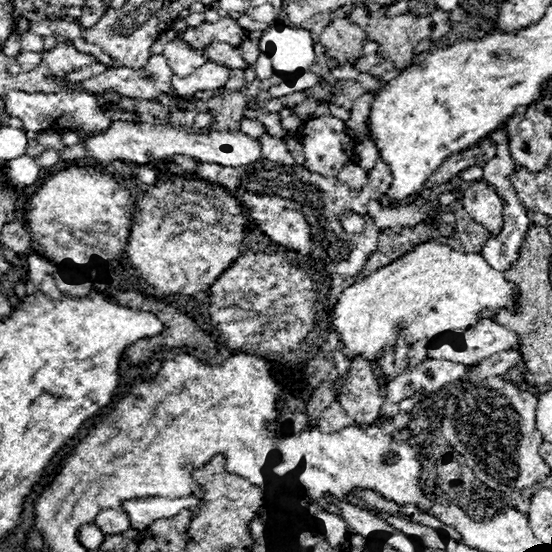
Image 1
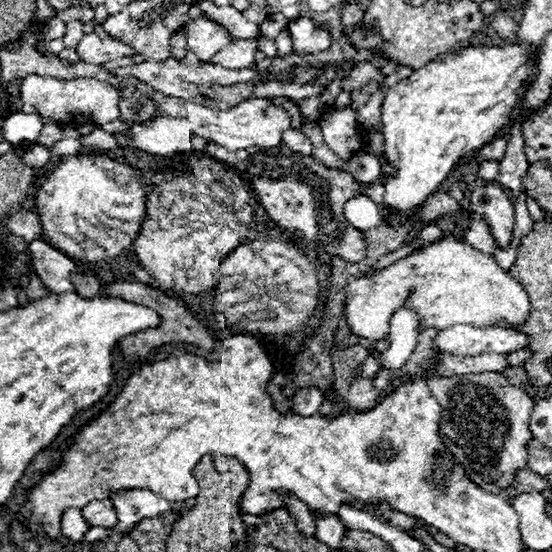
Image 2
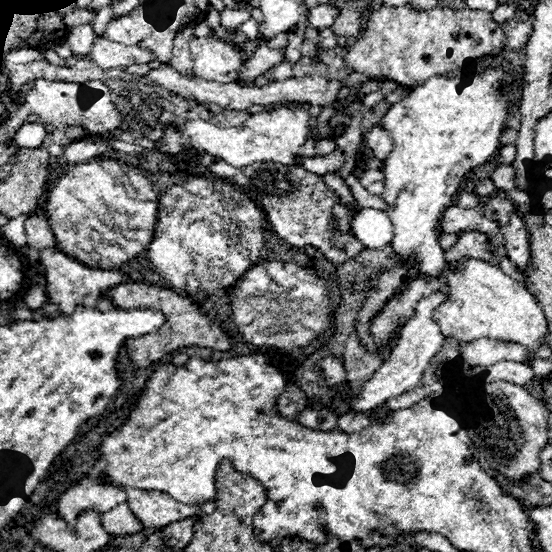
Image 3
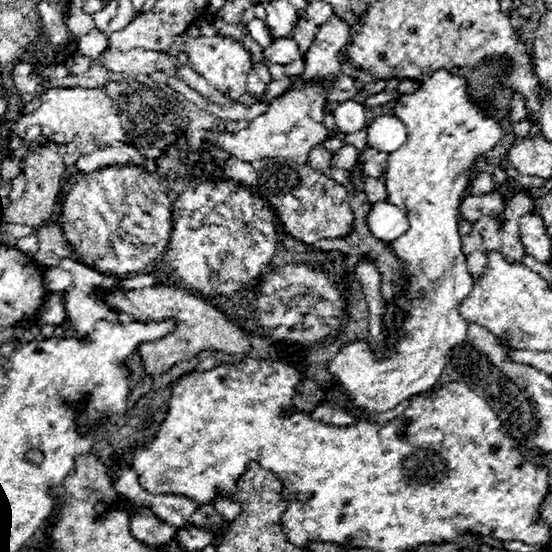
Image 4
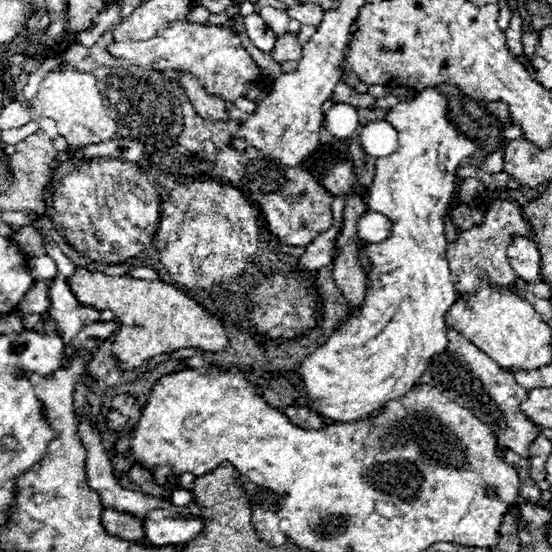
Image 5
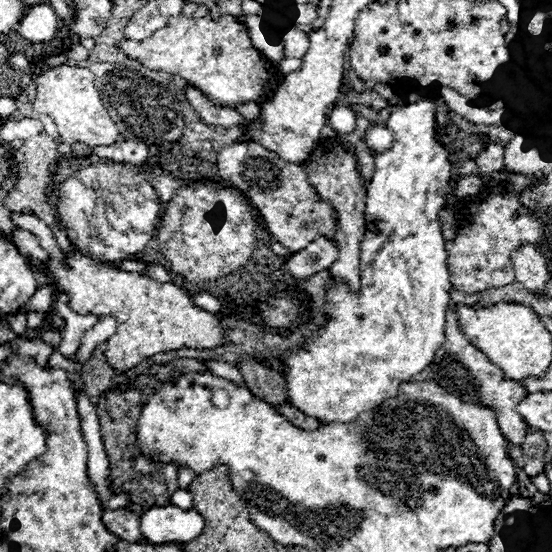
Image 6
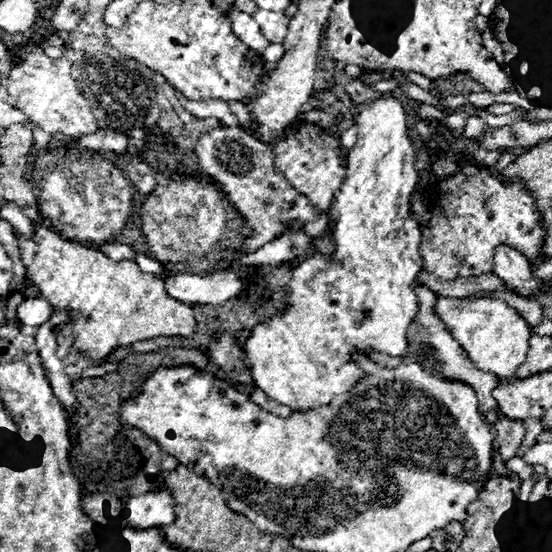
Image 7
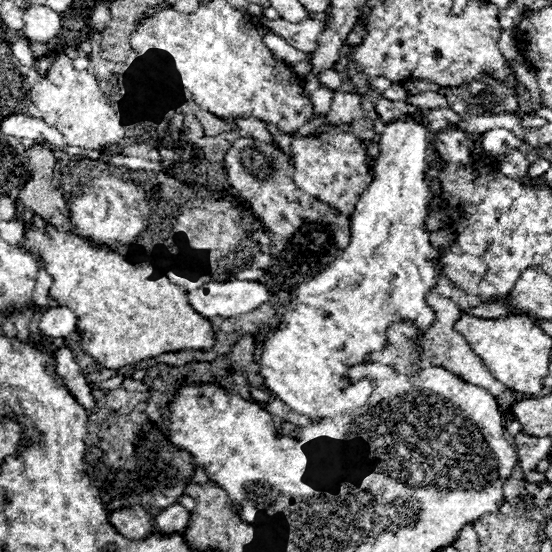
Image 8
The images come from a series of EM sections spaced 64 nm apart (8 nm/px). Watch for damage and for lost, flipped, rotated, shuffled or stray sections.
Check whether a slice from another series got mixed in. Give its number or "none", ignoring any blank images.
none

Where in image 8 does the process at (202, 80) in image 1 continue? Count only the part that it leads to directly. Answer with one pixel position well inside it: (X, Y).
(302, 36)

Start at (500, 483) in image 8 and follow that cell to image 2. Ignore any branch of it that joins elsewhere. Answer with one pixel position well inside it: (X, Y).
(170, 414)

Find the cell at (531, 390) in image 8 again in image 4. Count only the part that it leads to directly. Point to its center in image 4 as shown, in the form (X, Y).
(510, 300)

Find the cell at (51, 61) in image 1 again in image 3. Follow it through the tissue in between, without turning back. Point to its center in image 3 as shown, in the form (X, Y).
(106, 55)

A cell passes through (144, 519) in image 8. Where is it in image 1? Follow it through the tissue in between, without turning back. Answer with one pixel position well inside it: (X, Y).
(111, 522)

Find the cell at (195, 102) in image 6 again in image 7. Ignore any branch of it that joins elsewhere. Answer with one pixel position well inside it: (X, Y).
(204, 109)

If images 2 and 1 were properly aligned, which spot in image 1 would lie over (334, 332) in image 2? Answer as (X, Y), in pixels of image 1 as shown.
(334, 343)

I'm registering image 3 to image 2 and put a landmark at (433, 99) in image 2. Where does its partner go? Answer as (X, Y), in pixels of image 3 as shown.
(441, 113)

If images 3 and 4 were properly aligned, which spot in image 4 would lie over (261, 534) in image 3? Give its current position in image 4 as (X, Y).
(291, 534)

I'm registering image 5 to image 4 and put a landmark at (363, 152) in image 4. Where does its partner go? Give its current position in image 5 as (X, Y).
(353, 157)

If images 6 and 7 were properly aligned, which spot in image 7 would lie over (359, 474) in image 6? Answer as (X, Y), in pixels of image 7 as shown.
(337, 461)

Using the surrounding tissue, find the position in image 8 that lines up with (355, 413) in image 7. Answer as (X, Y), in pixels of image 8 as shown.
(377, 426)

